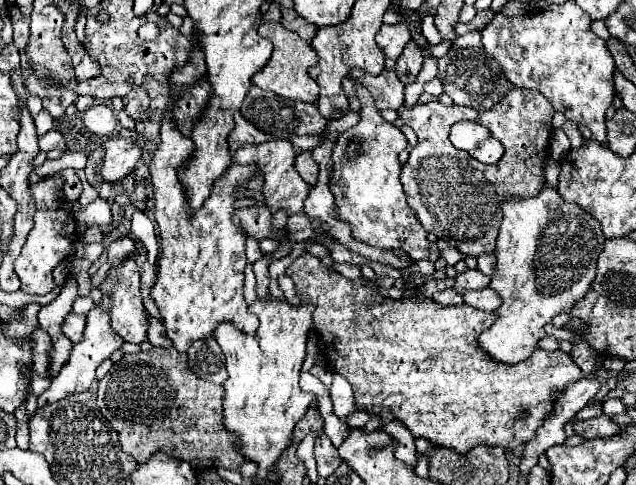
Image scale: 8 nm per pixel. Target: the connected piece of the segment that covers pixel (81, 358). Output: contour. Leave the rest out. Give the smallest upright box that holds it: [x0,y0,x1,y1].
[38,298,122,408]

